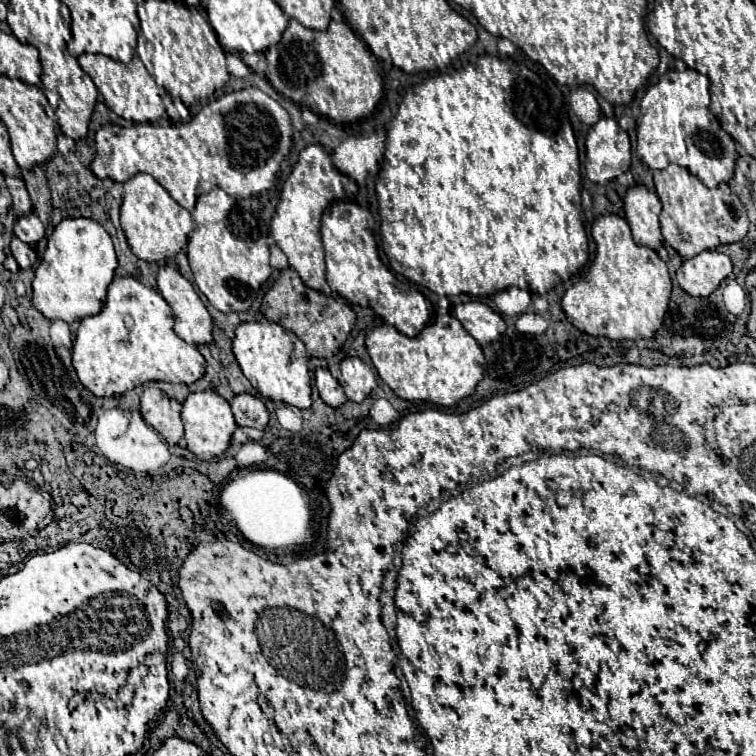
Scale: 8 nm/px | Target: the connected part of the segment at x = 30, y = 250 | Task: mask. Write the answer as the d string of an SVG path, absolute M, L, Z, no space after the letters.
M13 236L13 240L11 240L11 254L15 256L15 260L17 260L17 264L21 268L31 268L37 262L35 248L25 244L25 242L21 242L17 236Z

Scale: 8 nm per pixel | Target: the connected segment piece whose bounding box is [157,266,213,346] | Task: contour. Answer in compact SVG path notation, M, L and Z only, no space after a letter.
M163 266L157 274L157 290L169 302L175 318L175 334L187 344L209 344L211 338L211 316L201 302L199 294L175 268Z

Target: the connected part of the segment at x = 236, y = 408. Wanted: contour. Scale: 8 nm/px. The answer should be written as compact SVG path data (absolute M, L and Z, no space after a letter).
M237 394L231 400L233 416L237 420L237 426L251 426L257 430L265 430L269 424L269 410L263 404L263 400L251 396L251 394Z

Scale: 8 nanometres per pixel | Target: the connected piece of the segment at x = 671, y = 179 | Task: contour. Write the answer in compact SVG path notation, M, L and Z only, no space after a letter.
M669 164L665 170L653 170L654 186L663 204L659 215L660 228L665 242L675 248L683 258L693 258L703 250L715 250L721 244L743 240L749 230L749 218L739 202L725 188L707 188L689 170Z

